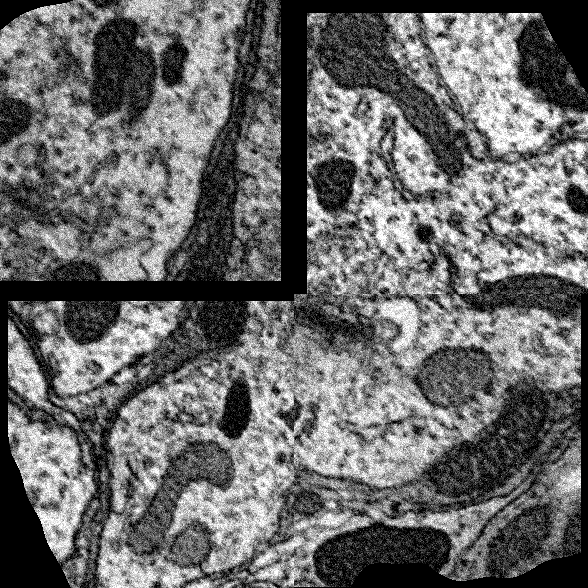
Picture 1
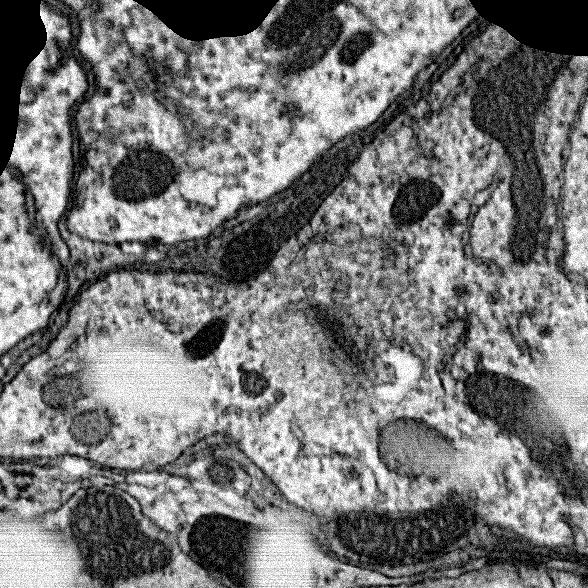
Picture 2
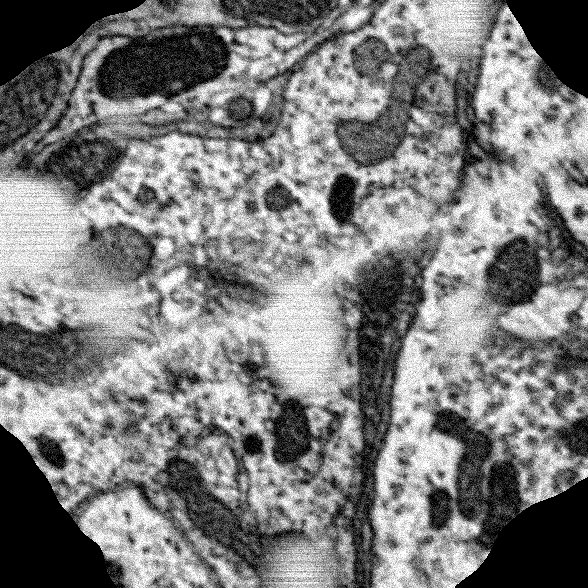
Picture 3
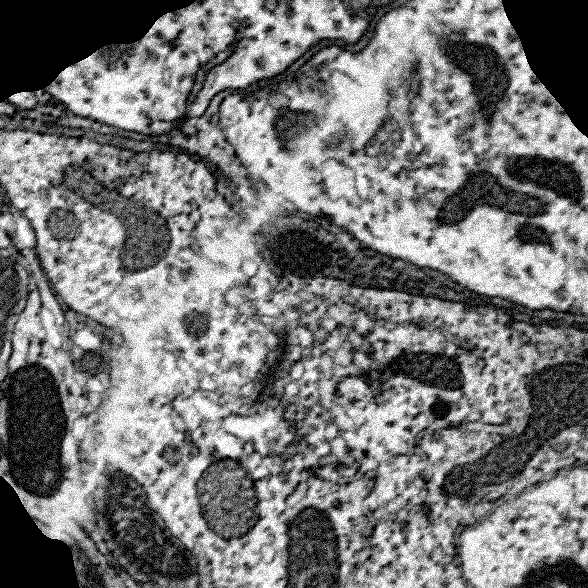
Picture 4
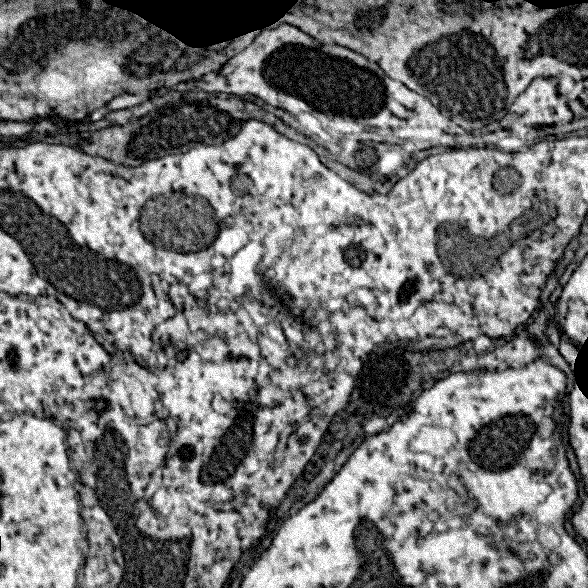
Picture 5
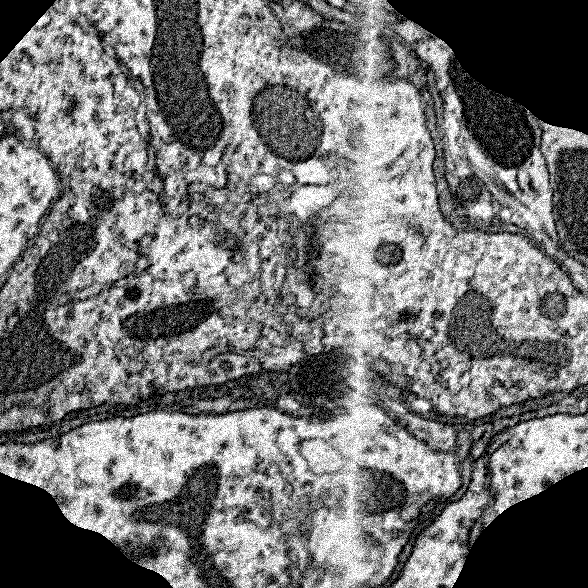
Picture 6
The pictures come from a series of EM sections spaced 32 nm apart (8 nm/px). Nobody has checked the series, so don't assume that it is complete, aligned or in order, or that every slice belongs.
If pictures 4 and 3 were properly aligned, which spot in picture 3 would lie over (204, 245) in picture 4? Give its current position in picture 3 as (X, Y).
(376, 196)

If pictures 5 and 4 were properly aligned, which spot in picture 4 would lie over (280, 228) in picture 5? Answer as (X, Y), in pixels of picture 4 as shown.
(197, 402)

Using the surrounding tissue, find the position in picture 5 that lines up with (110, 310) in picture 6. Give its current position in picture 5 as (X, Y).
(182, 481)

